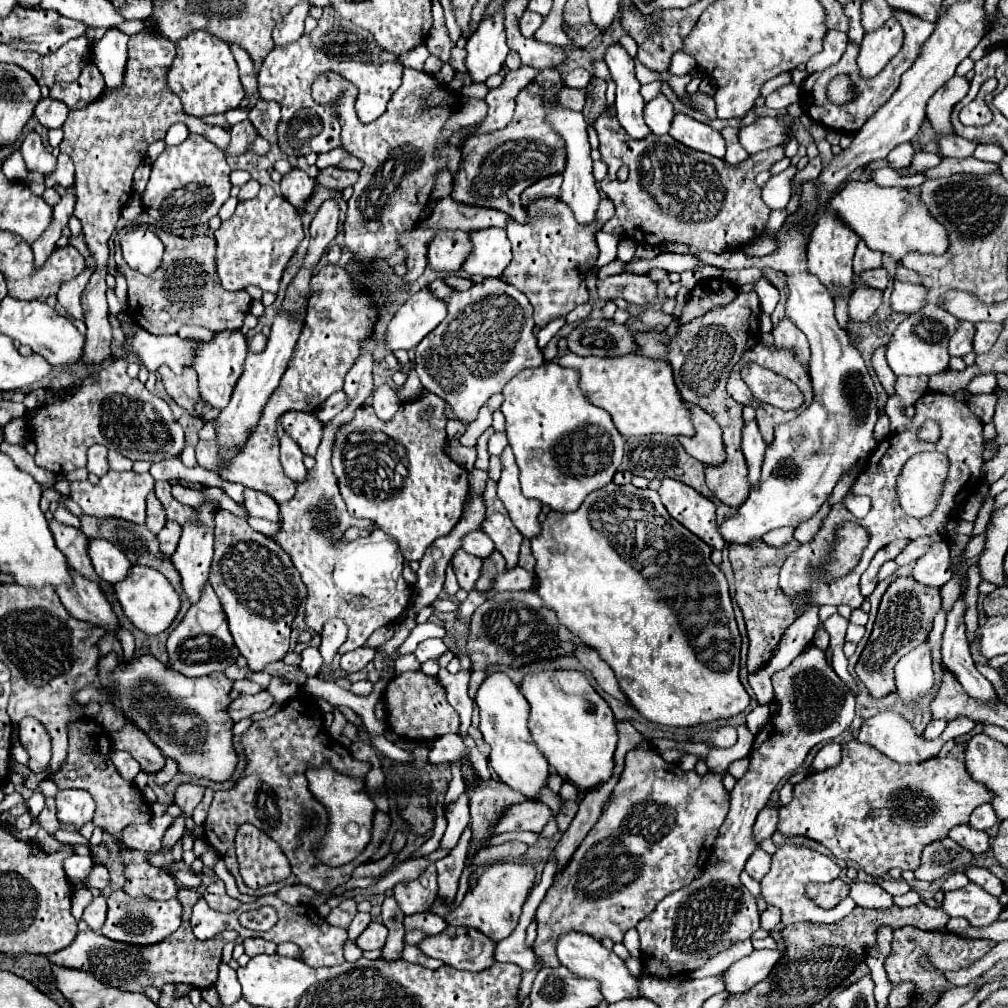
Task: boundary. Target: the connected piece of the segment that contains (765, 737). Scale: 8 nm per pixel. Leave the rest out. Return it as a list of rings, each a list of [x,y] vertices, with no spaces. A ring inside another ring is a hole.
[[[810,644],[808,650],[790,666],[776,672],[772,676],[772,684],[776,692],[774,702],[780,704],[780,710],[756,734],[754,748],[750,752],[750,770],[736,782],[730,794],[730,812],[714,842],[714,854],[718,858],[716,866],[706,868],[692,884],[666,896],[658,902],[654,912],[636,926],[640,932],[642,962],[656,978],[688,974],[714,954],[750,938],[760,928],[756,898],[740,882],[746,858],[756,850],[752,838],[756,816],[770,800],[780,778],[794,774],[816,744],[830,742],[854,720],[854,694],[834,674],[824,650],[814,644]]]

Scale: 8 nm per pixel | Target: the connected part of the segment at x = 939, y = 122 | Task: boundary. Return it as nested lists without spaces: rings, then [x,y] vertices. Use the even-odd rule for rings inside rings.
[[[952,76],[950,82],[946,82],[946,86],[942,86],[928,102],[926,106],[926,118],[930,120],[934,132],[938,136],[950,136],[956,134],[952,122],[950,122],[950,114],[952,108],[968,94],[970,82],[964,76]]]

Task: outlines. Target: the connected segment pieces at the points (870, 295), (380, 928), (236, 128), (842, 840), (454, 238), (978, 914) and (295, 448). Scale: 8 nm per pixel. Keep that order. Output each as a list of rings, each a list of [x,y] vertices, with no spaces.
[[[858,288],[850,296],[850,318],[858,322],[868,322],[880,304],[882,304],[880,290]]]
[[[370,922],[368,928],[356,938],[356,946],[360,950],[378,950],[386,944],[386,936],[388,936],[388,930],[384,924],[376,924],[376,922]]]
[[[246,120],[246,122],[240,122],[240,124],[234,124],[232,130],[230,130],[230,136],[232,136],[232,142],[230,146],[224,150],[224,154],[244,154],[246,148],[256,140],[258,132],[254,130],[252,122]]]
[[[850,740],[842,744],[840,764],[822,772],[810,772],[800,784],[794,786],[792,802],[778,810],[776,830],[784,836],[804,836],[816,840],[836,858],[856,862],[870,876],[880,878],[890,868],[916,870],[920,854],[928,842],[946,838],[950,828],[958,824],[968,824],[974,808],[990,804],[990,798],[994,798],[994,794],[970,778],[964,760],[936,756],[916,764],[898,764],[870,744]]]
[[[442,230],[428,246],[428,266],[436,272],[456,272],[470,250],[470,234],[462,230]]]
[[[970,882],[968,888],[946,892],[942,910],[950,918],[960,916],[960,918],[966,918],[970,926],[980,928],[980,926],[988,926],[990,922],[996,922],[1003,907],[1000,906],[996,896],[988,894],[984,888],[974,886]]]
[[[284,434],[280,438],[280,454],[282,454],[282,466],[284,466],[284,472],[294,480],[294,482],[304,482],[306,478],[306,466],[302,464],[302,450],[300,446],[288,436]]]

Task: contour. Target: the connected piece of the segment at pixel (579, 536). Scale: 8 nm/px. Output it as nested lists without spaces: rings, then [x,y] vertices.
[[[610,482],[602,490],[592,492],[584,504],[570,514],[562,512],[550,512],[548,518],[542,522],[542,532],[532,540],[532,554],[536,558],[536,578],[538,578],[538,596],[546,602],[548,608],[552,608],[558,614],[558,620],[568,628],[574,630],[576,636],[580,636],[588,646],[598,650],[600,658],[614,670],[620,688],[632,702],[632,706],[650,722],[672,726],[672,728],[692,728],[700,724],[710,724],[716,720],[734,718],[740,712],[744,712],[750,704],[750,696],[744,690],[740,682],[740,646],[742,636],[738,632],[730,594],[728,594],[728,582],[726,576],[720,572],[718,566],[710,560],[710,546],[702,542],[698,536],[694,536],[690,530],[686,530],[680,522],[676,522],[668,510],[662,506],[658,492],[654,490],[640,490],[632,484],[616,486]]]

